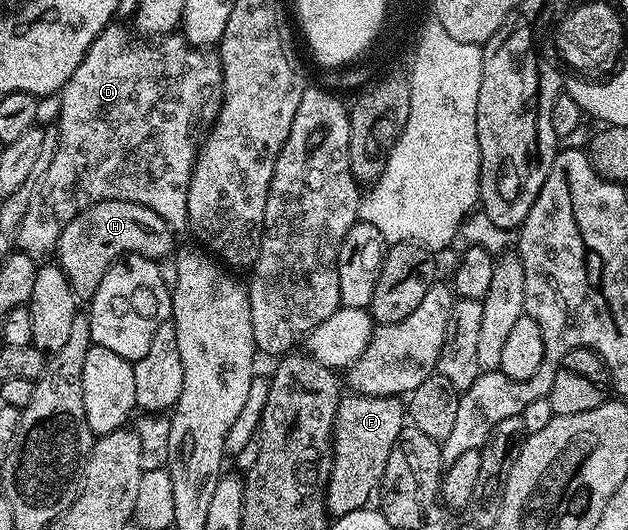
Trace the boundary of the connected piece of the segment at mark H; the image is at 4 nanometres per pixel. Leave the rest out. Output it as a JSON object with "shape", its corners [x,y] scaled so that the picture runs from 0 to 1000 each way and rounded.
{"shape":[[[159,379],[123,402],[91,453],[89,498],[104,515],[123,564],[145,564],[164,526],[164,519],[196,483],[218,477],[223,485],[263,489],[277,475],[279,434],[240,391],[228,391],[207,379]]]}

